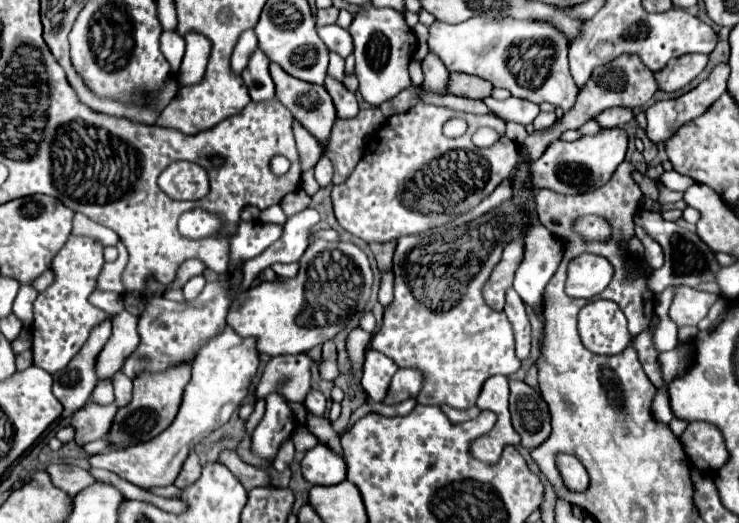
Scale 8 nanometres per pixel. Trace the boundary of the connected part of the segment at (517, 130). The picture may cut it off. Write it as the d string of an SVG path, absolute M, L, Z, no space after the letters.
M508 122L508 128L506 128L506 136L510 138L510 140L514 140L516 144L520 144L528 134L526 134L526 130L520 126L520 124L514 124L514 122Z

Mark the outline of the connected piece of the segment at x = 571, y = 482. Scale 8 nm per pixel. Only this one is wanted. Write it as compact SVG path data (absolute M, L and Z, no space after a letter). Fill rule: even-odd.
M562 454L556 458L556 464L558 464L558 470L562 472L562 478L570 490L582 492L588 488L588 474L578 458Z

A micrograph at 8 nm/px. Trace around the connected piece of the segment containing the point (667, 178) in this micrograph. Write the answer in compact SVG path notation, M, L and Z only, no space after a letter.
M676 170L664 172L660 178L662 178L662 182L664 182L670 190L676 190L676 192L684 192L686 188L690 188L690 186L694 184L694 180L692 180L690 176L682 176L682 174L678 174Z

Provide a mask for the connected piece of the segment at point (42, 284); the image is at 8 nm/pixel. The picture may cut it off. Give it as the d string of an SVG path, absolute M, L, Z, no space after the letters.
M48 269L33 281L33 286L38 292L42 292L48 288L52 282L54 282L54 273L51 269Z

